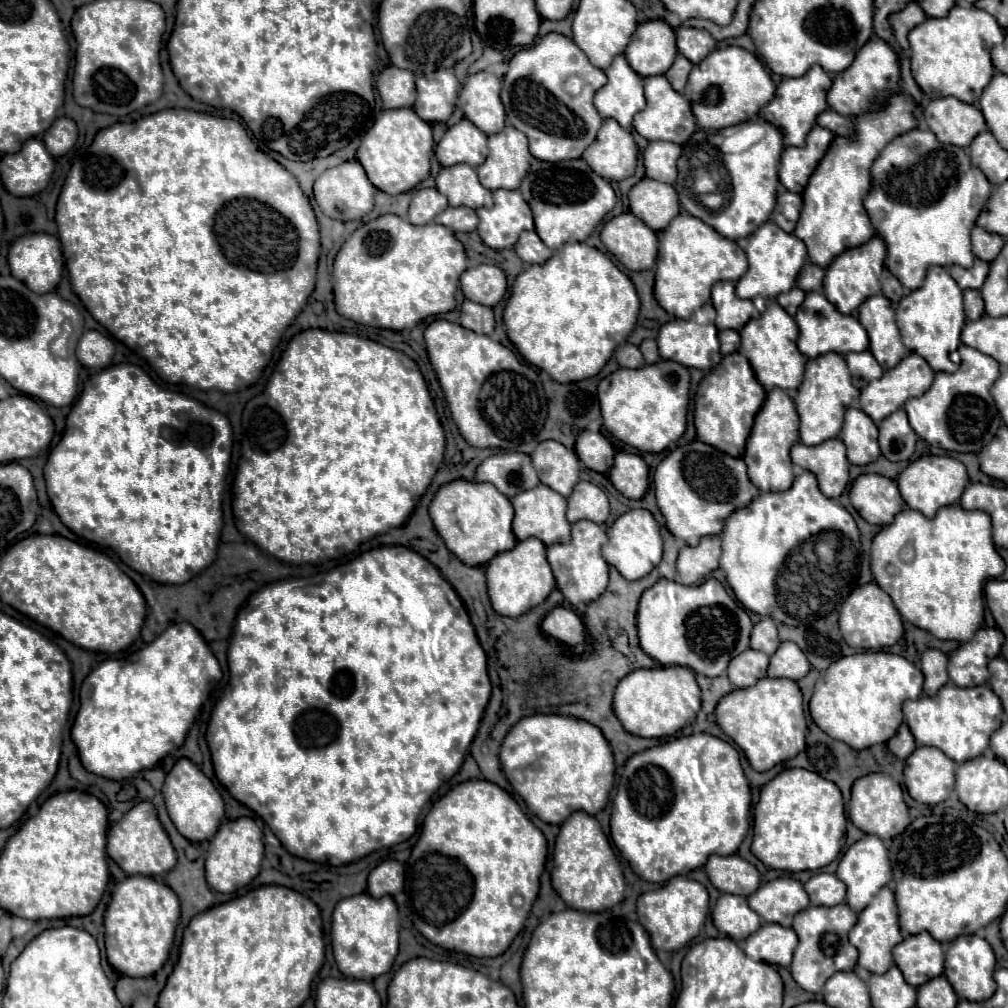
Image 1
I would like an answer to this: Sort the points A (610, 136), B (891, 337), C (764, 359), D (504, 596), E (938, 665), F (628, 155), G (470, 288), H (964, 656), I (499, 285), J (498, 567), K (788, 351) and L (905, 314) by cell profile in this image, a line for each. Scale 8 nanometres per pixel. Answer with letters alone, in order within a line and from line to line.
A F
B
C K
D J
E
G I
H
L

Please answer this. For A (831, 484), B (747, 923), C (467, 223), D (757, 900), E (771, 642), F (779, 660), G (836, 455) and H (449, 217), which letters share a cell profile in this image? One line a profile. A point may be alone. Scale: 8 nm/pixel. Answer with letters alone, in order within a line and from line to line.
A G
B
C H
D
E
F

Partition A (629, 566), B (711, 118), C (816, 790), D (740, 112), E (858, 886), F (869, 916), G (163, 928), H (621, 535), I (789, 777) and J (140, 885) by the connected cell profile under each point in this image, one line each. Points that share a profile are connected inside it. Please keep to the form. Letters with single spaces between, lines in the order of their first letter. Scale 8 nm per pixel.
A H
B D
C I
E
F
G J

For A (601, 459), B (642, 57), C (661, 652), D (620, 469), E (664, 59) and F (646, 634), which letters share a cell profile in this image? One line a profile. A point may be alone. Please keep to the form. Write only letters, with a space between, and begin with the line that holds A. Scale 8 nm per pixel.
A
B E
C F
D

